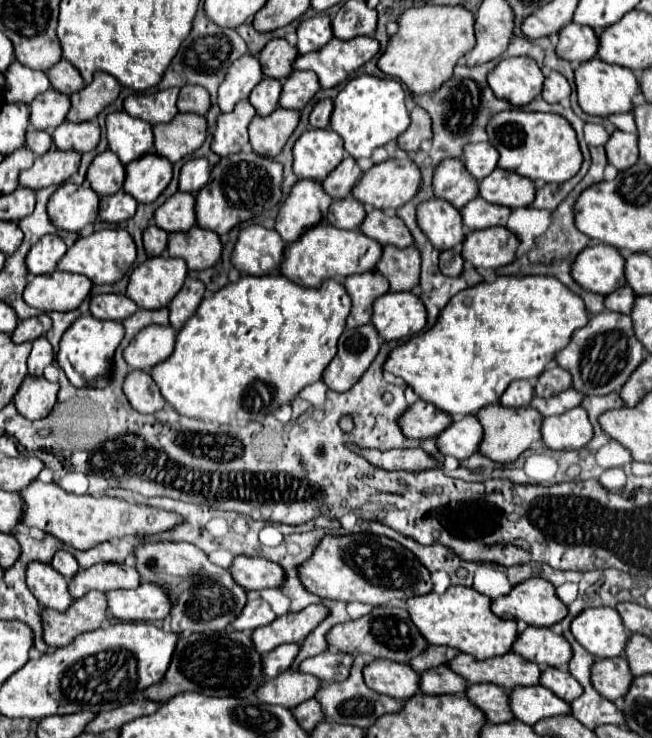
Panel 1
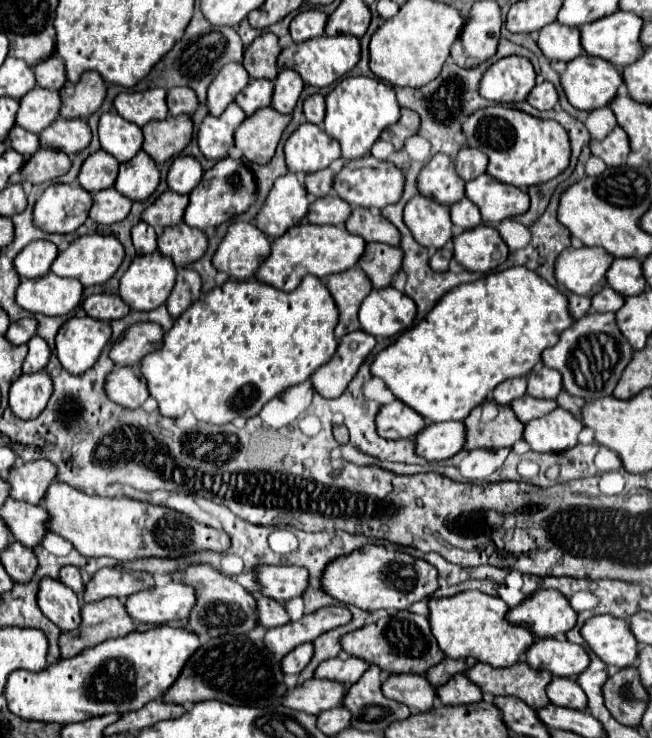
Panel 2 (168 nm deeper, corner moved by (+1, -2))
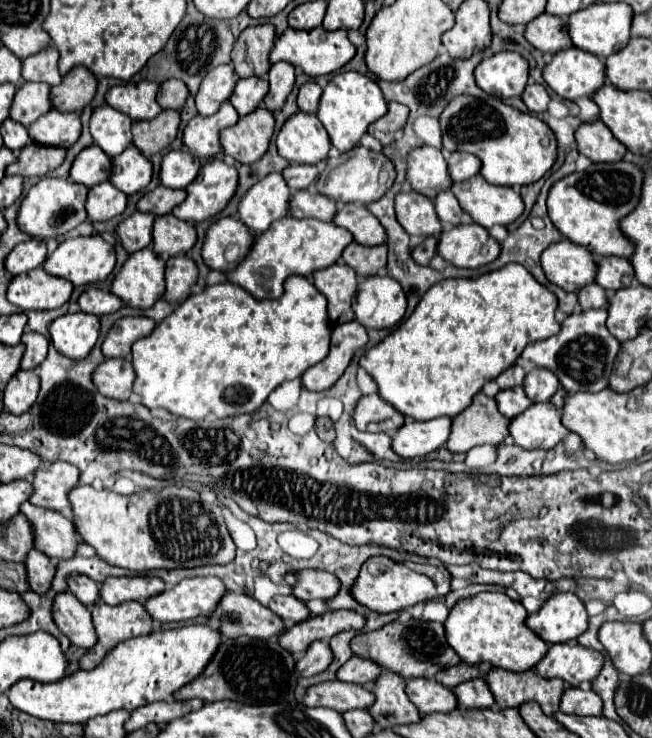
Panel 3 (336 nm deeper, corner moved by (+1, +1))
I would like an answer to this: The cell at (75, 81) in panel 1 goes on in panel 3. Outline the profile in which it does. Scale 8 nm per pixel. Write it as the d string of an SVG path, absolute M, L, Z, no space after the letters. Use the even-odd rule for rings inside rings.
M48 47L32 57L22 59L22 79L58 85L62 81L62 75L58 73L58 51Z

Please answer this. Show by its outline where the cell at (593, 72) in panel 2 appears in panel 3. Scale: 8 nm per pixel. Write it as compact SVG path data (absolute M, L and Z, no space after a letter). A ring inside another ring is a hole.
M570 47L552 55L552 61L542 69L546 85L562 99L590 97L604 85L604 63L582 49Z

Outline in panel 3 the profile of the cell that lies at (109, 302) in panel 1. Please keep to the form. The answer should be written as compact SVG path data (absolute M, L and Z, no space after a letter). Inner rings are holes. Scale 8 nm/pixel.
M88 289L80 295L78 299L78 305L84 313L90 313L90 315L106 315L106 313L114 313L122 307L122 301L110 293L110 291L100 291L100 289Z

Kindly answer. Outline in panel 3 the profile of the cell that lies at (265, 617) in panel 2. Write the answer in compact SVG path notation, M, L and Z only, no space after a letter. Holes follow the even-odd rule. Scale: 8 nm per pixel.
M274 595L268 605L276 615L280 615L284 621L300 623L310 617L310 611L304 601L300 601L294 595Z

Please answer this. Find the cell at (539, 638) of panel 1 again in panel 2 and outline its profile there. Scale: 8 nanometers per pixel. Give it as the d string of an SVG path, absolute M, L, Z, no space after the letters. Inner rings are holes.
M556 638L536 640L526 654L526 662L536 670L548 670L554 676L578 676L588 666L588 654L582 646Z

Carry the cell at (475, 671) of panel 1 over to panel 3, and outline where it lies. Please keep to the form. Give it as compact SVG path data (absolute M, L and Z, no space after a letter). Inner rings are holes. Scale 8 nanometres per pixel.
M492 669L486 677L496 703L506 707L520 707L522 703L536 701L542 711L552 717L560 707L560 697L564 693L564 681L560 679L544 679L534 671L514 673L504 669Z

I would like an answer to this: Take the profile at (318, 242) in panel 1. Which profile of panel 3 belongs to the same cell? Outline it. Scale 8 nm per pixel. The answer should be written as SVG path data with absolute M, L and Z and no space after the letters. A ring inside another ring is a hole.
M284 217L270 225L268 231L256 235L252 249L248 251L248 257L242 263L236 263L234 269L226 271L226 279L244 287L254 297L262 299L278 299L284 293L284 279L290 275L304 275L310 277L314 271L320 271L324 267L330 267L340 259L340 251L344 251L344 245L352 243L352 235L336 227L334 223L318 221L318 219L294 219ZM264 267L272 269L272 277L266 279L260 275Z

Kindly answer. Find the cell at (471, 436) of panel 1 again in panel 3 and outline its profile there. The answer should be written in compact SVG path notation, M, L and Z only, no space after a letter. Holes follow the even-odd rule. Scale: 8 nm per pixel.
M450 417L432 421L406 421L392 437L392 451L404 459L432 453L448 441L450 423Z

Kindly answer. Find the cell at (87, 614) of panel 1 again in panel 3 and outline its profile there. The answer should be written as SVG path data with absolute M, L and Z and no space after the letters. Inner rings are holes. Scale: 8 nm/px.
M128 601L118 607L106 603L96 603L92 607L94 627L98 633L98 643L80 661L82 669L94 669L104 661L108 649L114 649L120 641L140 637L154 631L154 621L146 607L138 601Z

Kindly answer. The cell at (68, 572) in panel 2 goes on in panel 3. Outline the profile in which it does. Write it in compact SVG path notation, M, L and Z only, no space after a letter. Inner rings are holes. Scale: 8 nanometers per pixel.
M70 575L68 577L68 587L70 591L80 599L80 603L92 607L98 599L100 599L100 589L96 587L96 583L88 577L82 575Z

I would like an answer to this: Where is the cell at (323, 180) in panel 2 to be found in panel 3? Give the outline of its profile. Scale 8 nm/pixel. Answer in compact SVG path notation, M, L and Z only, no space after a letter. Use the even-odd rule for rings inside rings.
M288 165L282 171L282 177L292 191L298 191L298 189L312 187L318 173L320 173L320 169L316 165Z

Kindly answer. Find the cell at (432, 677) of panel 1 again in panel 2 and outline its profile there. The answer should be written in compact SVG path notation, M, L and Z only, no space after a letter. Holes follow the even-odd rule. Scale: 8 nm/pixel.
M464 674L454 676L448 684L442 684L438 690L438 698L442 704L472 704L482 700L482 690L472 684Z

